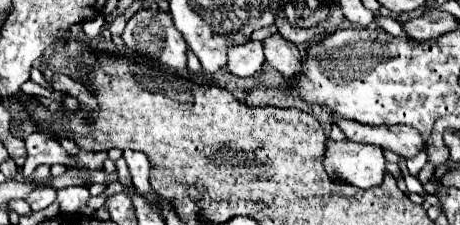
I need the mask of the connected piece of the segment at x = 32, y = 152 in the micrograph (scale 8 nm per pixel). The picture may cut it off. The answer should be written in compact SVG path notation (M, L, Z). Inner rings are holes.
M31 133L23 141L25 141L25 147L27 147L27 161L23 165L25 179L41 163L47 163L47 165L59 163L59 165L65 165L65 167L75 165L75 159L69 153L65 153L65 149L61 147L61 143L59 143L59 139L55 135Z

